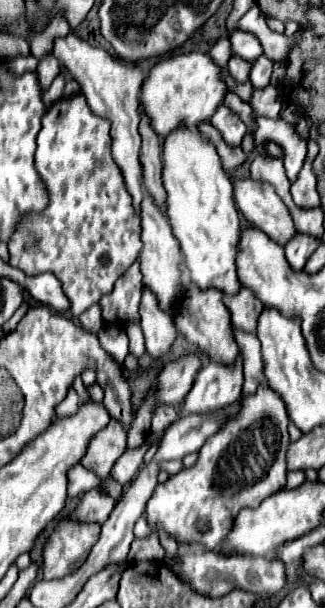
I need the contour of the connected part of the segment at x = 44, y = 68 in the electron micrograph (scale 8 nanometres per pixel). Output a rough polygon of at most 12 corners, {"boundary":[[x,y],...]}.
{"boundary":[[46,55],[38,65],[42,91],[58,77],[58,59]]}

